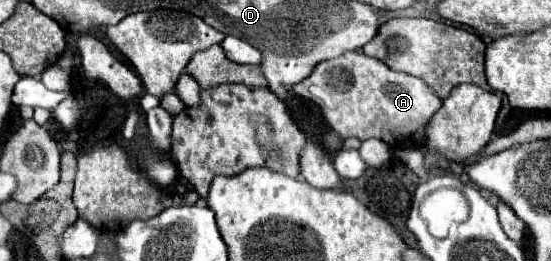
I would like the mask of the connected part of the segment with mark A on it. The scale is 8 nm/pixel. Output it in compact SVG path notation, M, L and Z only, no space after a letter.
M349 52L349 54L343 54L339 58L321 62L321 66L319 68L315 66L313 74L309 78L305 78L303 82L295 84L293 90L299 96L315 102L323 110L327 124L341 138L351 138L351 136L355 136L359 140L379 138L393 148L423 148L427 142L427 132L425 132L427 124L429 124L431 116L443 104L443 100L423 80L409 76L409 74L403 74L403 72L395 72L389 66L385 66L381 60L365 56L363 52Z

